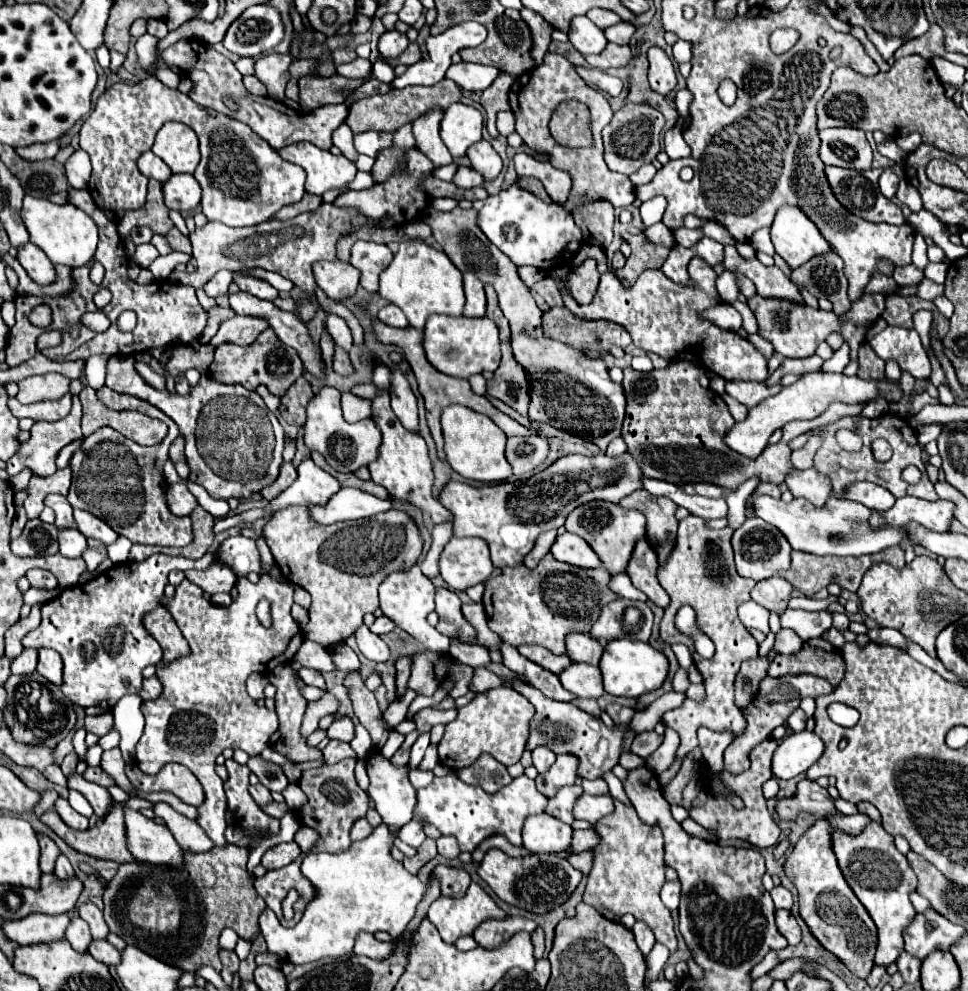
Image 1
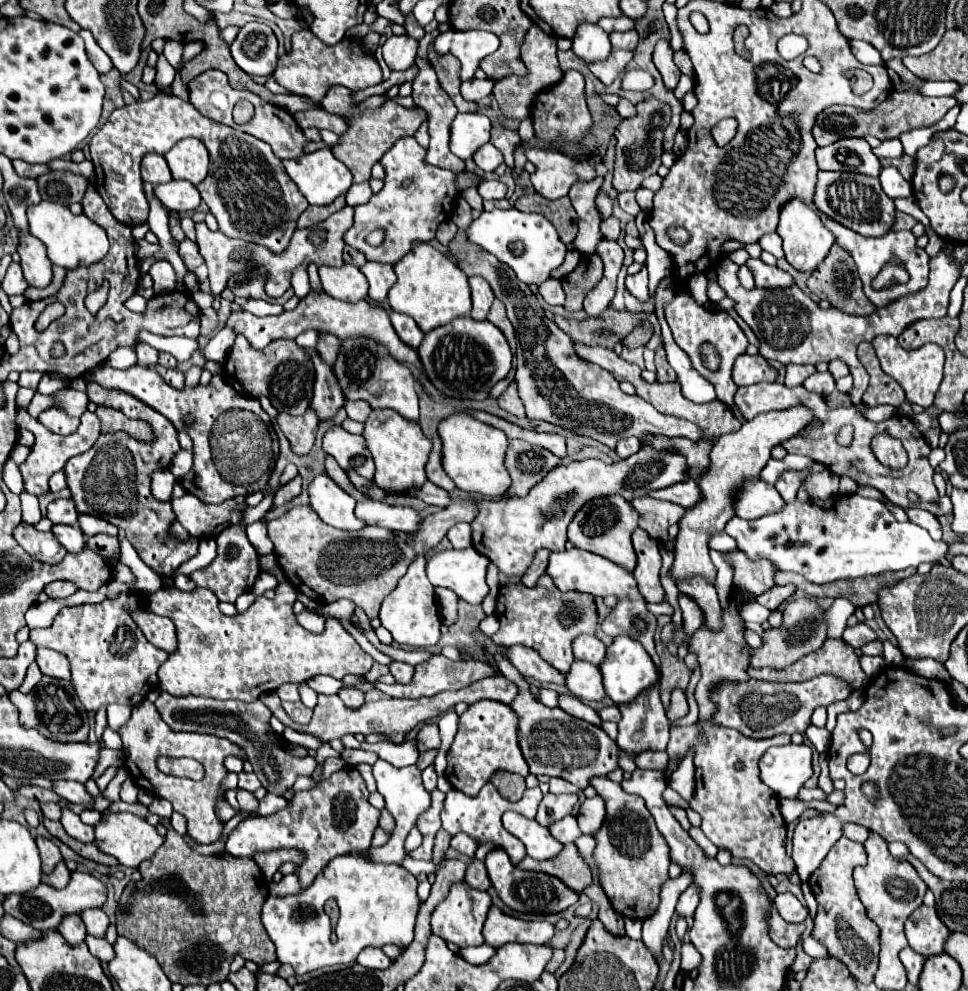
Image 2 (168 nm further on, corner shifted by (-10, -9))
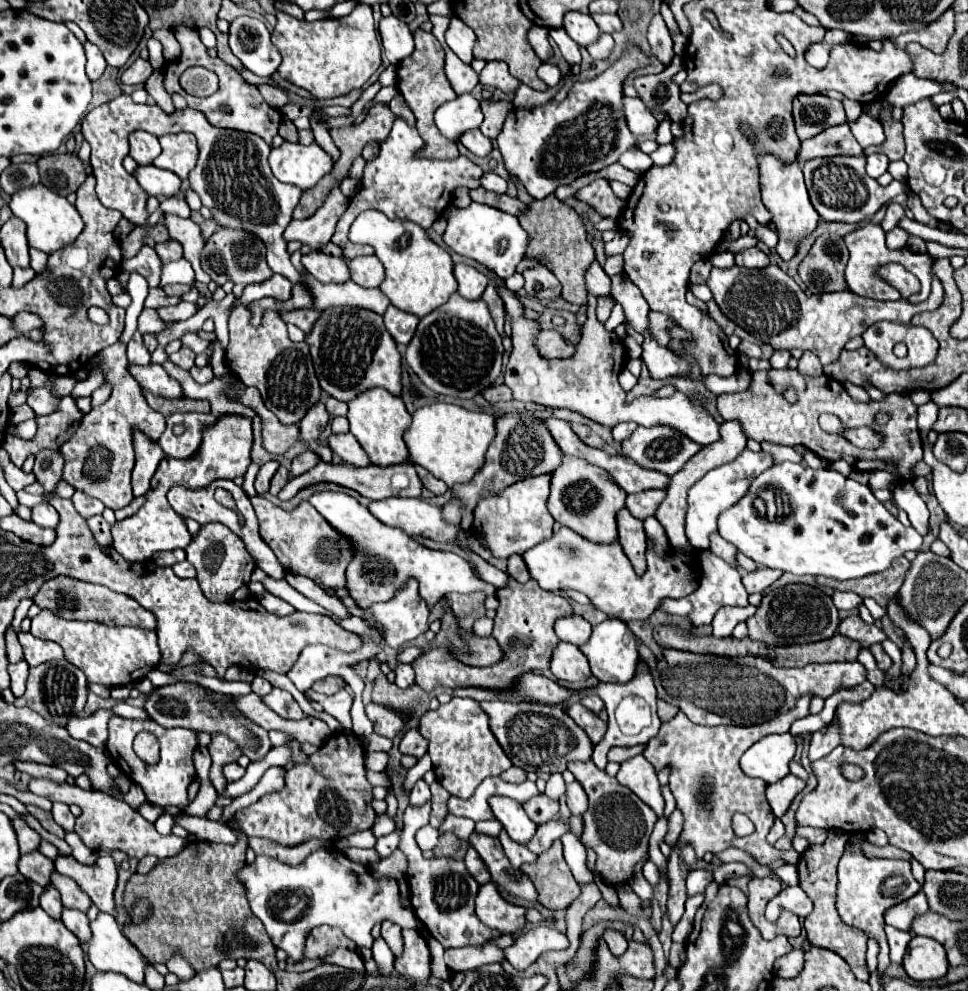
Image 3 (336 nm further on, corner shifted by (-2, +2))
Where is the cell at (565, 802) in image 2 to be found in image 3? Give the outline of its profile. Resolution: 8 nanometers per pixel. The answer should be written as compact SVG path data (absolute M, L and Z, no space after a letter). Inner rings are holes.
M539 793L539 795L531 797L527 803L523 803L523 809L525 809L525 813L529 815L531 821L541 825L541 823L547 823L547 821L557 817L559 801L549 799L545 793Z

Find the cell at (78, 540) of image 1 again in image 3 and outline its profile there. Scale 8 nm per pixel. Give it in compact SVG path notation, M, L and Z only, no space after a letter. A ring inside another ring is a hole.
M41 503L37 507L33 507L33 523L37 523L39 527L47 527L47 529L57 529L59 525L59 513L55 511L53 505L49 503Z

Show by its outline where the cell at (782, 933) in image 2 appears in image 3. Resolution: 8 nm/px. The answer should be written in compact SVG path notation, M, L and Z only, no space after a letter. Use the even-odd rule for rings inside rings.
M753 877L751 883L749 883L749 917L765 939L773 939L773 937L779 935L777 925L771 925L765 919L765 905L779 891L781 891L781 881L773 879L773 877L765 877L765 879Z

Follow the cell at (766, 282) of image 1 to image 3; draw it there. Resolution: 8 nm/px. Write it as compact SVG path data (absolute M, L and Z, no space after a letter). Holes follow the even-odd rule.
M751 247L751 249L737 253L735 261L739 267L749 267L749 269L763 269L769 265L767 253L763 253L759 247Z

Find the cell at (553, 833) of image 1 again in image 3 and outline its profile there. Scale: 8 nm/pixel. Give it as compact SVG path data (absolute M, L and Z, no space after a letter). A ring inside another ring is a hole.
M491 797L491 811L501 821L509 837L521 845L527 845L537 831L537 825L527 817L523 807L509 797Z

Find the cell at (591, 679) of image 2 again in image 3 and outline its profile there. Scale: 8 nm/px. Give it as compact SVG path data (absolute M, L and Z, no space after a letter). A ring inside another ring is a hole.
M559 643L551 657L551 673L561 681L587 681L591 677L589 661L583 651L571 643Z

